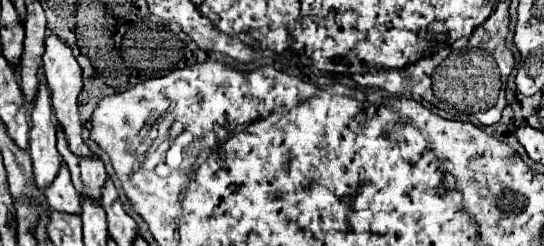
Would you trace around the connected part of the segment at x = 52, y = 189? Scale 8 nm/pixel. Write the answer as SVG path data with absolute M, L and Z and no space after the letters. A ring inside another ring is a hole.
M60 165L60 173L44 189L44 195L52 209L60 209L64 213L80 213L80 195L76 193L76 189L72 185L66 165Z

